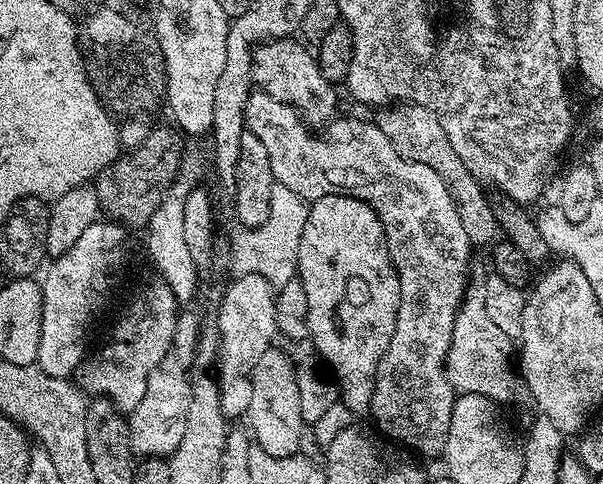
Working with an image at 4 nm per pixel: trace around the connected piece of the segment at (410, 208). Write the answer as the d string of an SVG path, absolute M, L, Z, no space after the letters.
M258 89L252 90L243 110L246 130L253 132L261 145L265 145L265 153L269 153L269 165L276 183L285 185L285 189L293 189L293 193L304 201L314 201L322 195L348 195L365 201L373 213L377 213L389 257L401 285L401 305L397 309L397 325L393 329L389 349L379 358L379 366L375 369L369 415L375 418L376 425L384 431L382 434L388 440L404 443L423 455L439 457L447 444L449 421L457 398L457 392L447 376L447 353L453 337L453 321L469 286L467 270L471 267L473 246L465 235L453 197L437 172L429 169L429 165L405 158L374 122L338 119L330 124L332 127L328 129L327 136L318 139L307 132L308 124L299 112Z

